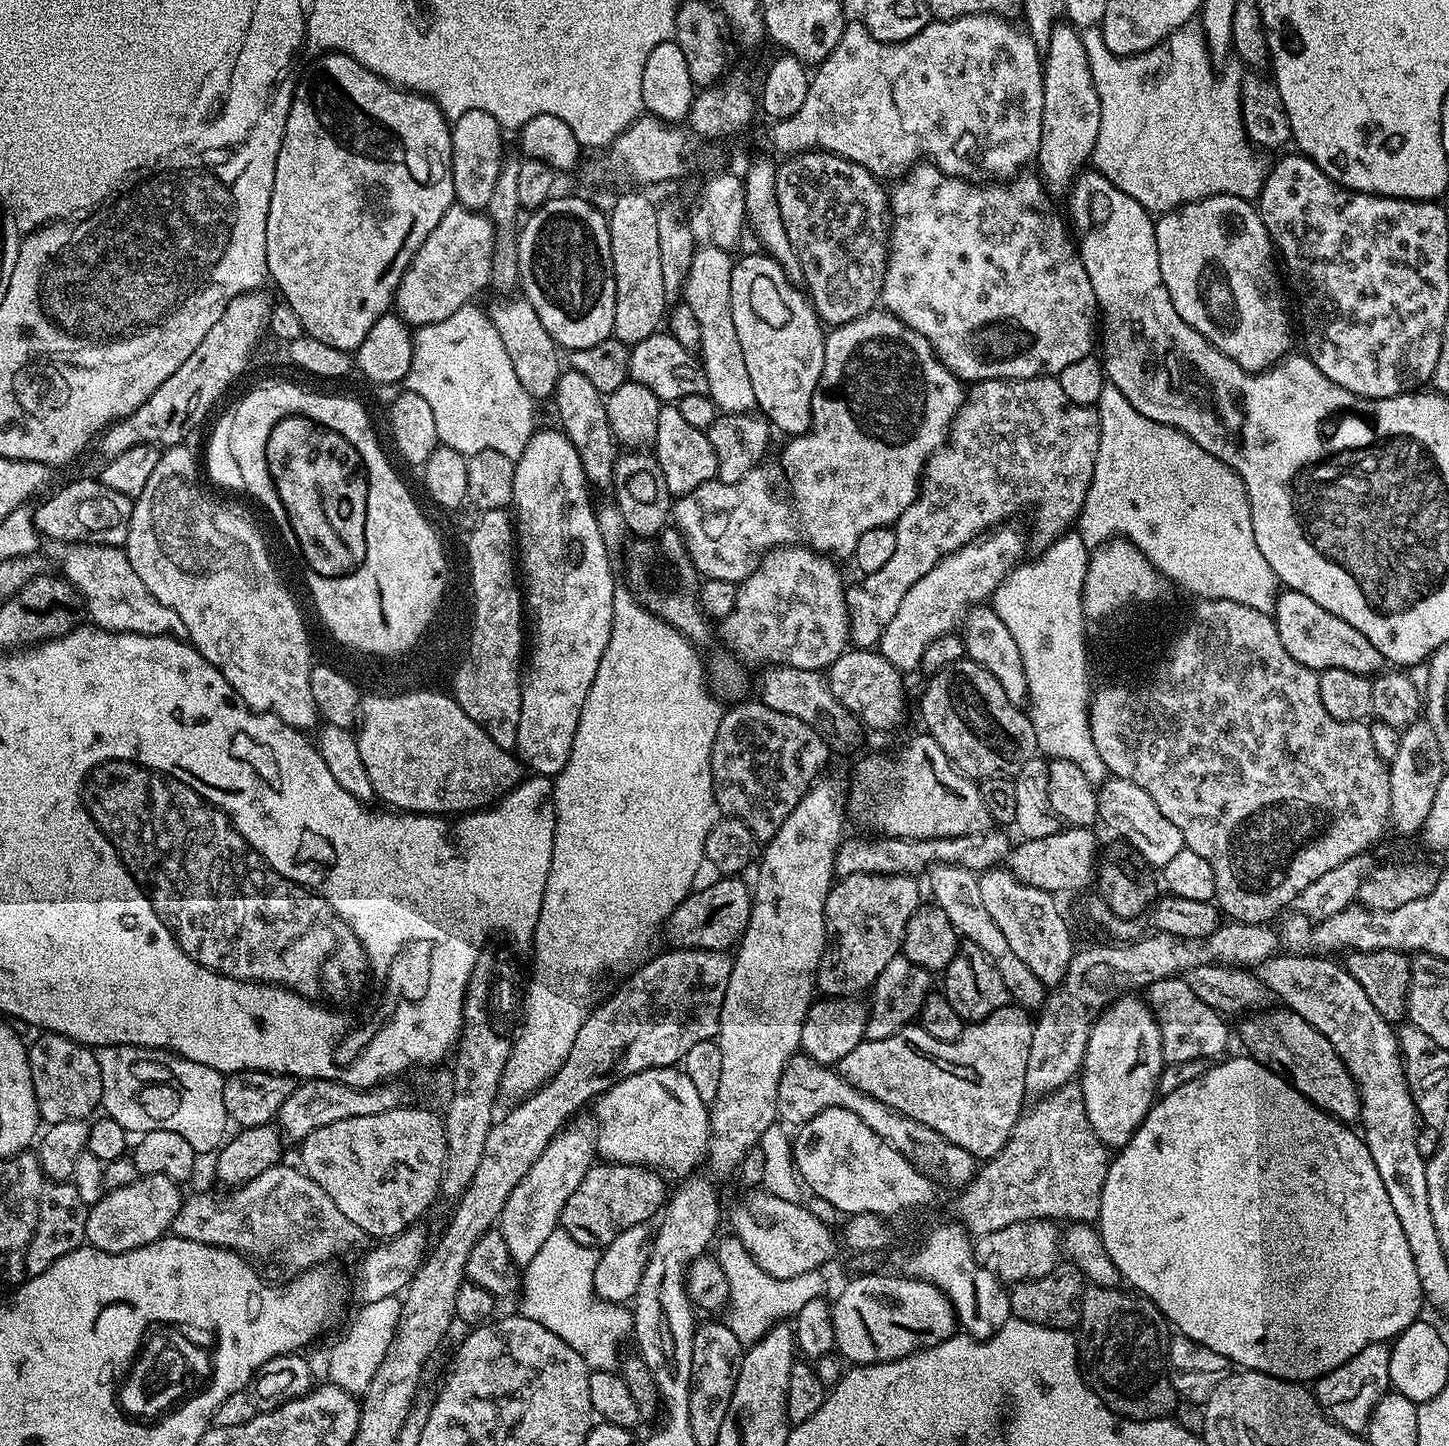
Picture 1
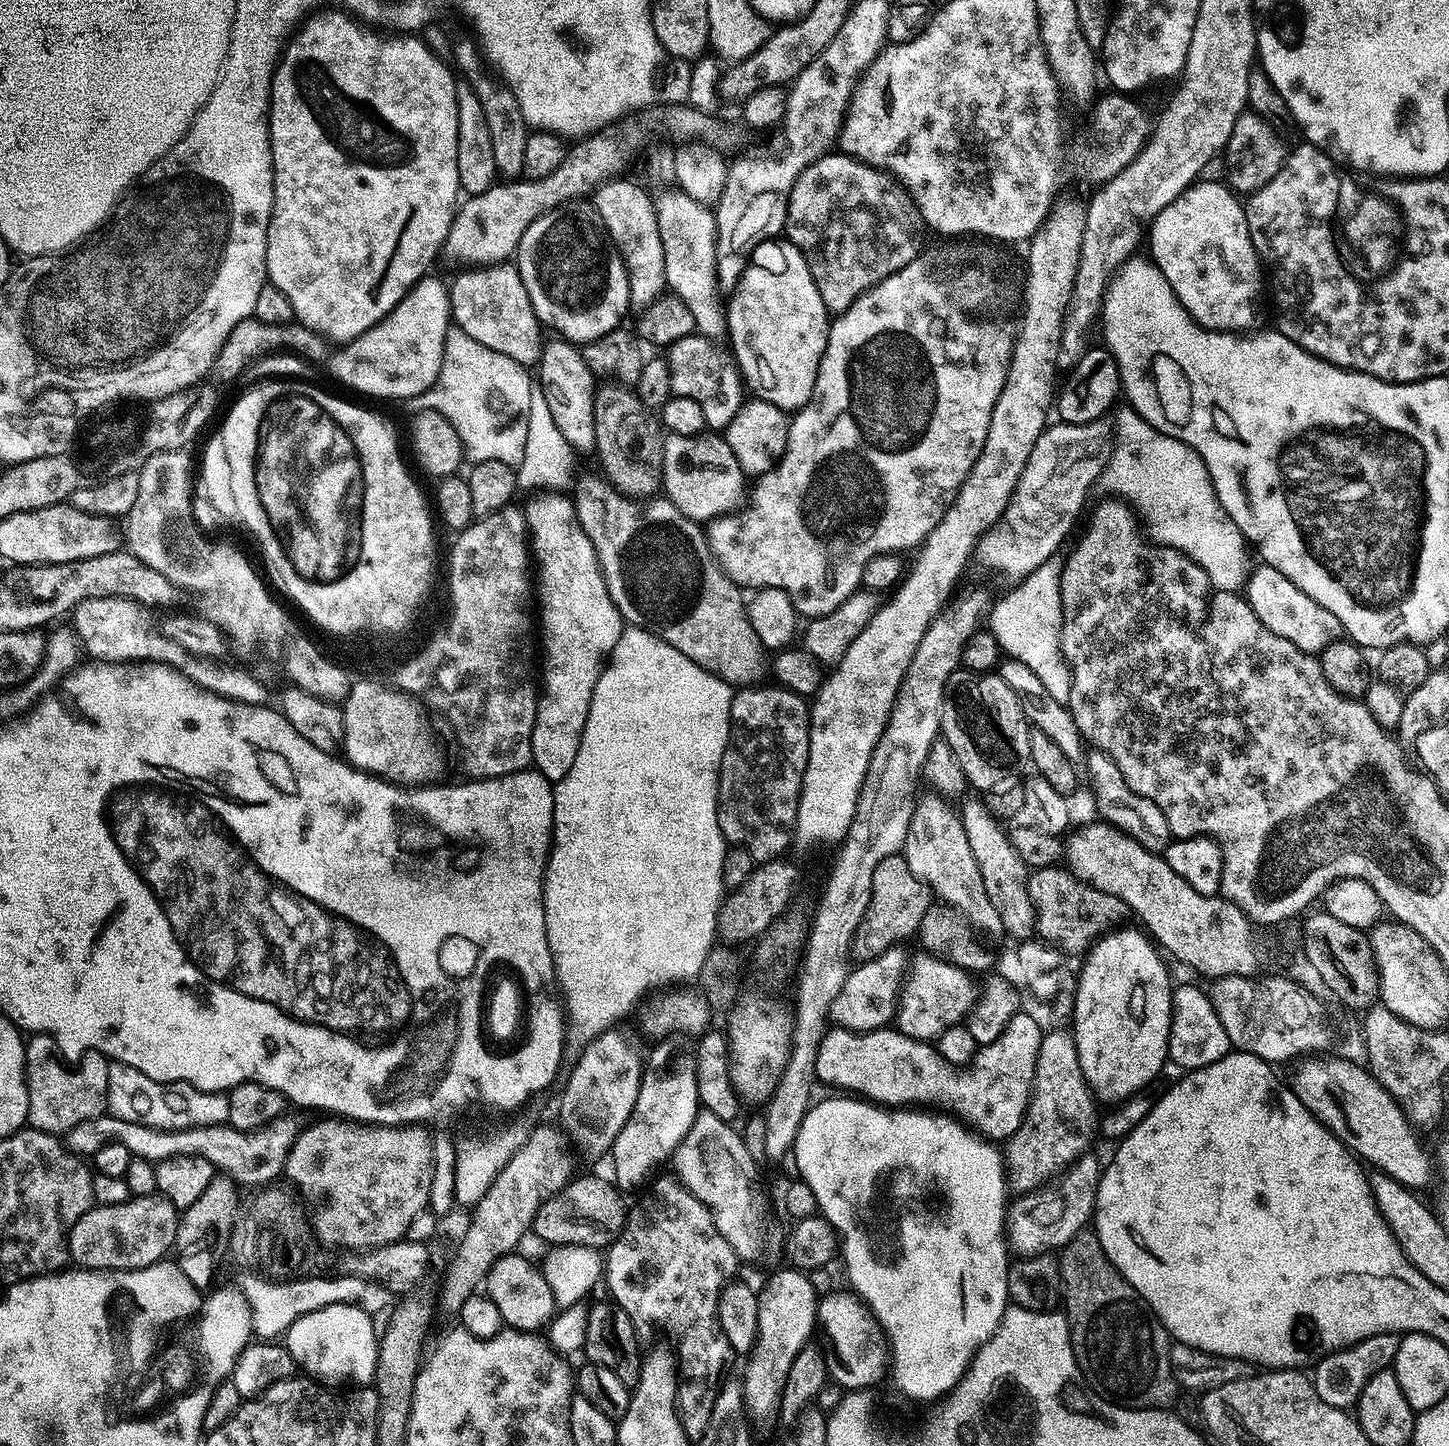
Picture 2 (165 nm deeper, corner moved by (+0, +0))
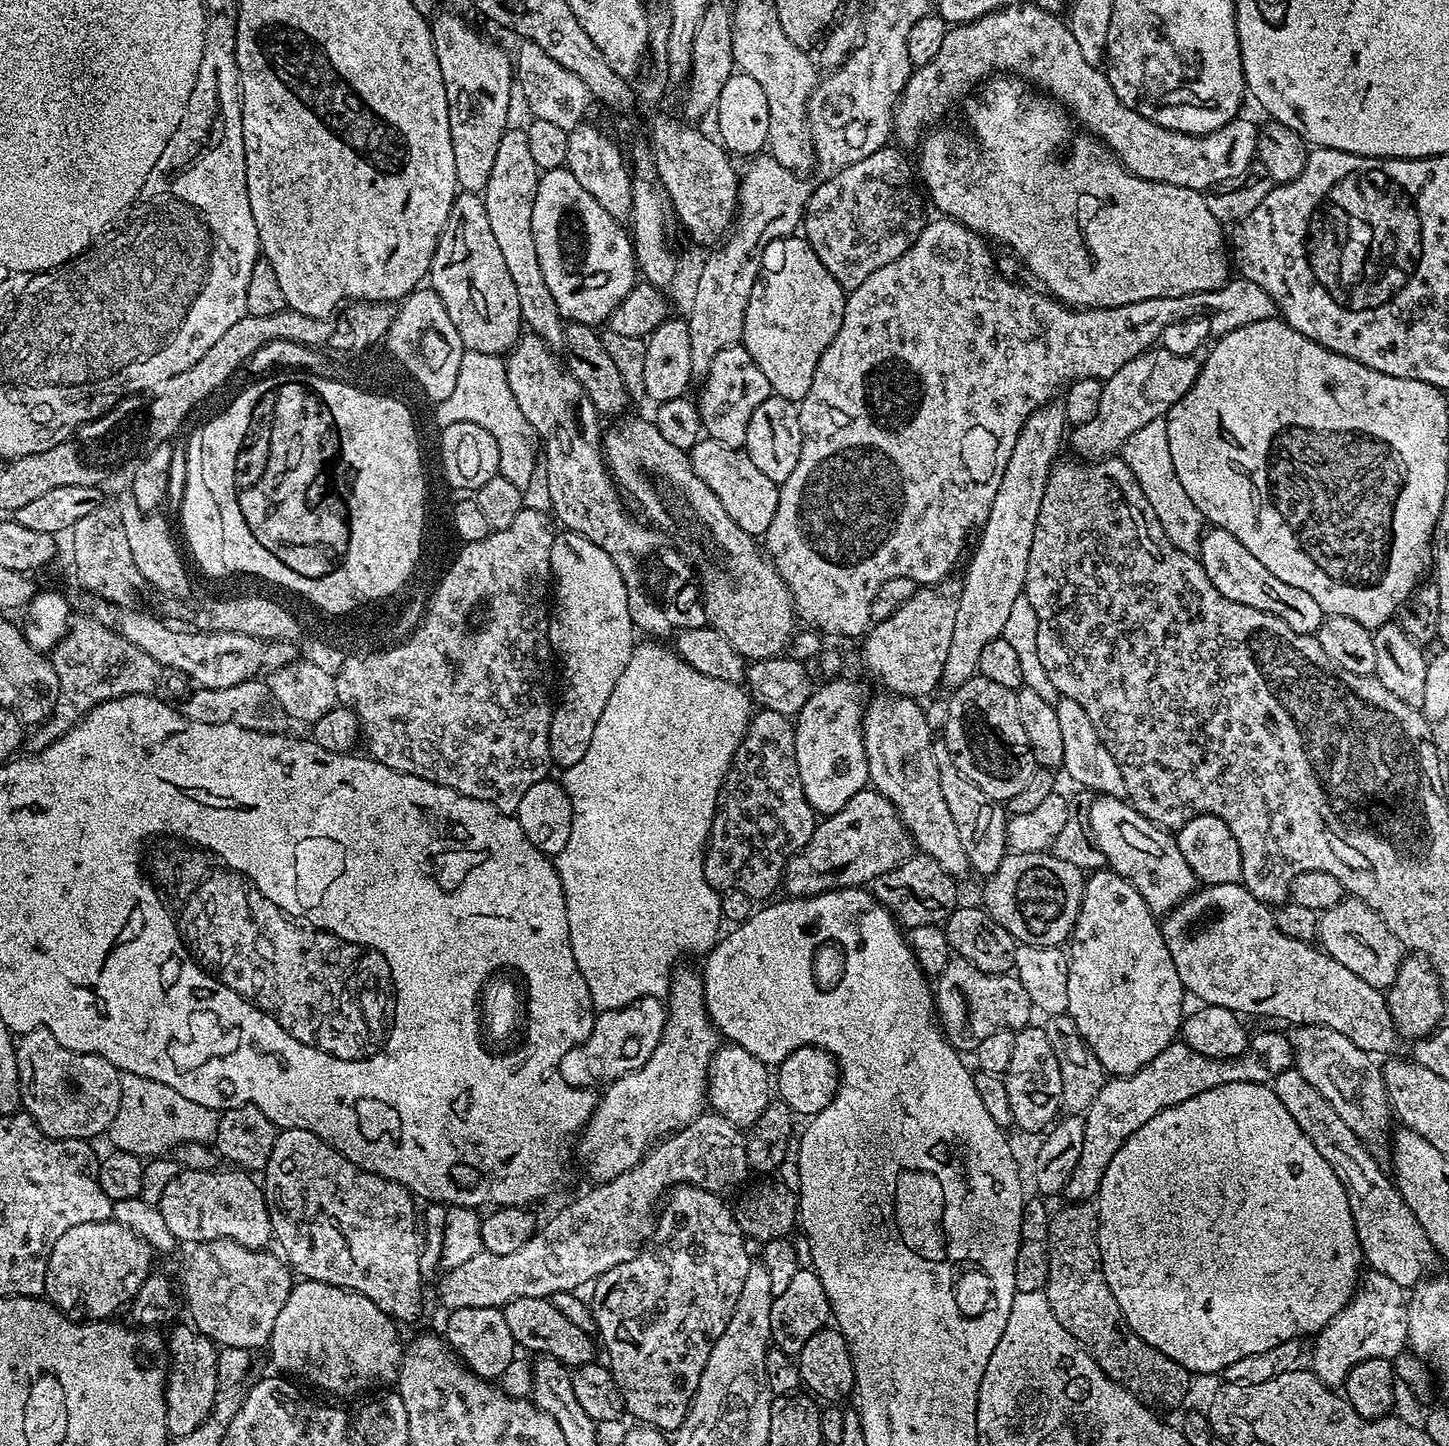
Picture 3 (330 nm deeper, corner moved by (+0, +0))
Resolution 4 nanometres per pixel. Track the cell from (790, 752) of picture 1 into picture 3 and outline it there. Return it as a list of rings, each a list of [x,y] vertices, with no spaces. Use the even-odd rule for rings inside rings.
[[[760,708],[748,721],[748,729],[728,767],[720,797],[716,803],[716,817],[712,820],[712,833],[704,846],[704,873],[706,882],[717,892],[741,892],[753,902],[764,902],[775,888],[781,887],[784,868],[795,852],[810,842],[818,823],[818,814],[810,806],[798,778],[798,762],[793,721],[769,708]]]

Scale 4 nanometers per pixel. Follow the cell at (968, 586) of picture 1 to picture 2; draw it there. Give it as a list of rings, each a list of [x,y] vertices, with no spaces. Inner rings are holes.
[[[1108,418],[1085,424],[1056,422],[1053,428],[1045,427],[1038,442],[1034,442],[1034,450],[1030,450],[1026,470],[1018,478],[1004,516],[980,539],[979,555],[984,555],[990,567],[1013,576],[1016,582],[1053,559],[1071,534],[1092,483],[1103,477],[1113,447],[1114,424]]]

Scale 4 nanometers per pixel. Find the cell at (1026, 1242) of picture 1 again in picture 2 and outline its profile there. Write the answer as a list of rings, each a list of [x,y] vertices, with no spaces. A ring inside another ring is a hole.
[[[1093,1154],[1078,1157],[1063,1173],[1043,1188],[1017,1195],[1009,1203],[1006,1239],[1013,1253],[1025,1256],[1052,1254],[1065,1248],[1071,1240],[1089,1227],[1096,1210],[1102,1160]]]

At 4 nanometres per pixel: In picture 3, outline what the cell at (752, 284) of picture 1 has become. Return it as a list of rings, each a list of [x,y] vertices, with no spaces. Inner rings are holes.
[[[799,235],[785,236],[776,244],[767,244],[760,256],[760,275],[750,290],[750,302],[744,319],[744,349],[754,358],[758,370],[766,374],[773,393],[787,400],[801,401],[814,382],[814,370],[838,326],[842,326],[846,289],[818,262],[818,254]]]

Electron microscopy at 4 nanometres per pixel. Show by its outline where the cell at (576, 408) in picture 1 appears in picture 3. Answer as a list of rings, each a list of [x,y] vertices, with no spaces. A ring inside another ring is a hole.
[[[509,126],[502,134],[502,142],[498,142],[498,154],[494,158],[494,170],[490,170],[490,182],[486,182],[484,191],[484,205],[486,218],[490,218],[490,230],[498,241],[502,258],[506,262],[506,270],[514,281],[514,290],[518,293],[518,310],[520,319],[530,327],[531,335],[542,338],[552,349],[556,350],[564,342],[564,315],[558,310],[558,302],[554,302],[550,289],[546,286],[546,278],[542,278],[542,266],[538,266],[538,249],[534,247],[534,198],[536,187],[540,181],[541,169],[537,168],[533,156],[530,154],[530,138],[523,127]]]

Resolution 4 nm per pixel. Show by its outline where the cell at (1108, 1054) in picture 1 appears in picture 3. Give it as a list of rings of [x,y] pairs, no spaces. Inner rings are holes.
[[[1096,870],[1084,881],[1084,897],[1082,898],[1082,906],[1076,919],[1076,925],[1070,937],[1071,944],[1072,954],[1070,950],[1070,955],[1066,960],[1069,978],[1067,983],[1067,997],[1069,999],[1067,1015],[1074,1018],[1074,1022],[1078,1026],[1078,1034],[1082,1034],[1085,1042],[1092,1047],[1098,1062],[1102,1062],[1105,1073],[1109,1077],[1129,1076],[1138,1070],[1142,1070],[1142,1066],[1154,1062],[1154,1058],[1158,1058],[1158,1054],[1162,1054],[1162,1050],[1166,1050],[1166,1046],[1170,1046],[1177,1039],[1182,1028],[1182,1013],[1185,1011],[1184,999],[1186,999],[1186,993],[1182,982],[1178,978],[1174,958],[1170,958],[1170,950],[1166,950],[1166,942],[1160,932],[1157,917],[1153,916],[1150,909],[1148,909],[1148,903],[1142,898],[1142,894],[1138,894],[1138,890],[1134,890],[1134,886],[1126,878],[1122,878],[1118,873],[1111,870]]]

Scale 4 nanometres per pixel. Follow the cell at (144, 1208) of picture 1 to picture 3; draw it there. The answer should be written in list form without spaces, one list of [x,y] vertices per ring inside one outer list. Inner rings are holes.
[[[117,1220],[70,1226],[54,1242],[54,1250],[50,1250],[44,1296],[65,1314],[71,1313],[71,1308],[85,1308],[93,1321],[107,1320],[115,1317],[123,1304],[124,1307],[131,1305],[134,1294],[142,1290],[142,1282],[153,1271],[152,1259],[154,1253],[149,1244]]]

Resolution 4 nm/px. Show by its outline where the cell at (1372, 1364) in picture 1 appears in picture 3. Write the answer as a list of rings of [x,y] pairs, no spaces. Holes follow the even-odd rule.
[[[1365,1271],[1361,1275],[1352,1300],[1323,1330],[1315,1333],[1316,1345],[1312,1348],[1310,1370],[1320,1381],[1333,1390],[1366,1358],[1386,1358],[1394,1361],[1405,1351],[1408,1342],[1408,1296],[1406,1289],[1398,1286],[1386,1274]]]

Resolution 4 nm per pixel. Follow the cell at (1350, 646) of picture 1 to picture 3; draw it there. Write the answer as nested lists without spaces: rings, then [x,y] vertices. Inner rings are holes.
[[[1215,526],[1209,527],[1200,538],[1200,550],[1198,553],[1200,565],[1204,567],[1206,578],[1214,582],[1218,594],[1238,602],[1242,606],[1254,606],[1254,610],[1262,610],[1282,618],[1290,630],[1314,634],[1325,618],[1325,610],[1306,594],[1306,590],[1298,590],[1298,586],[1286,586],[1282,578],[1274,578],[1234,534]]]

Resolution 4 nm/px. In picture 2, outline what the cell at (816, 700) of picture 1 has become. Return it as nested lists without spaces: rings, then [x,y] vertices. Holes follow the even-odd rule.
[[[588,472],[585,476],[578,475],[575,477],[574,486],[576,489],[570,492],[570,499],[576,508],[576,521],[582,526],[582,530],[586,530],[586,538],[590,538],[590,542],[596,551],[596,557],[600,563],[600,570],[604,573],[604,581],[610,590],[610,598],[614,602],[614,606],[618,606],[621,616],[631,627],[641,628],[650,634],[654,634],[663,644],[674,646],[674,650],[682,650],[682,654],[686,654],[686,658],[690,658],[698,666],[702,666],[707,672],[713,672],[718,678],[722,678],[726,683],[733,686],[748,686],[760,676],[760,652],[762,653],[762,645],[755,633],[754,627],[748,621],[748,609],[746,607],[746,596],[740,585],[736,584],[728,575],[720,568],[720,563],[716,561],[716,555],[710,550],[708,538],[705,529],[699,523],[690,518],[686,518],[686,514],[682,514],[682,510],[678,510],[666,498],[633,498],[625,492],[620,492],[607,478],[603,475]]]

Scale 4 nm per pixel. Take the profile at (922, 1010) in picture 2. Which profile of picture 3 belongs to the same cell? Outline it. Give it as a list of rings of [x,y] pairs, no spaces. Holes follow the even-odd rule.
[[[953,958],[934,980],[936,1014],[944,1036],[961,1054],[972,1054],[990,1034],[1029,1027],[1034,1007],[1015,975],[986,974],[970,962]]]

